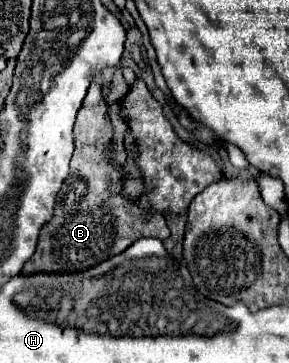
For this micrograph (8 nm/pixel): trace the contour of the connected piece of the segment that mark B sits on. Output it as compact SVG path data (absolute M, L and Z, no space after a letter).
M92 83L74 123L76 151L70 161L70 175L56 195L54 217L40 229L36 253L26 263L24 275L80 273L126 251L136 239L166 239L170 235L164 215L144 211L122 197L120 167L112 167L104 161L104 151L112 139L112 123L104 115L106 109L102 89Z

